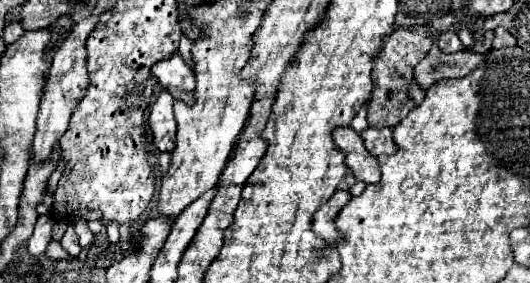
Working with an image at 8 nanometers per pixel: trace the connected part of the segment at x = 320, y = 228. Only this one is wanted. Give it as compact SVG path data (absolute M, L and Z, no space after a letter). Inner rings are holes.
M337 191L317 209L313 231L319 237L323 237L325 241L337 241L337 229L333 225L333 217L337 217L337 213L349 203L349 199L351 199L349 191Z

